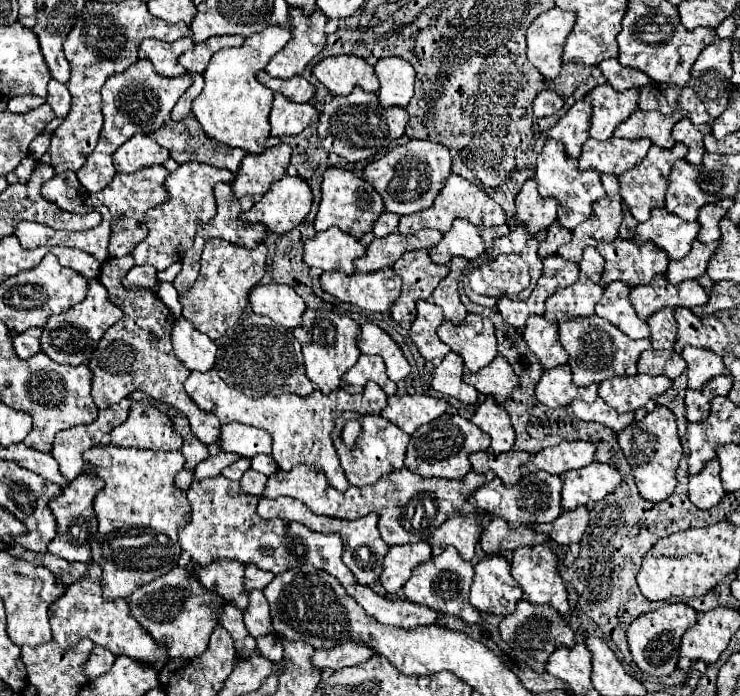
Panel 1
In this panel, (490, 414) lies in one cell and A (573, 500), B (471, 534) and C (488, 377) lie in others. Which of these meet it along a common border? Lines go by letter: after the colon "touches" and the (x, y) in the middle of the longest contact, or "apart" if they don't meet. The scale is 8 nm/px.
A: apart
B: apart
C: touches (495, 400)

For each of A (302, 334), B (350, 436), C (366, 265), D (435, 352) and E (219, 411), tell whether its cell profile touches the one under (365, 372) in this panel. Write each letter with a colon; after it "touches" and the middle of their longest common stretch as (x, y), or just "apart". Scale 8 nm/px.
A: touches (347, 370)
B: apart
C: apart
D: apart
E: touches (364, 387)

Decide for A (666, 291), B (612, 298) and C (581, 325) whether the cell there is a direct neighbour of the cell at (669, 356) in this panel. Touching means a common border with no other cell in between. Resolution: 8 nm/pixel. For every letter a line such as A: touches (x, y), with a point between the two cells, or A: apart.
A: touches (660, 309)
B: touches (649, 329)
C: touches (643, 352)

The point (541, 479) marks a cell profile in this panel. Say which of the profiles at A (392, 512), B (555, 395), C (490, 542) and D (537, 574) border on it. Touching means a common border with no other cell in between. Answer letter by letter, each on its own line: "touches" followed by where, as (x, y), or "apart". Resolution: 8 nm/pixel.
A: touches (477, 507)
B: apart
C: touches (508, 523)
D: apart

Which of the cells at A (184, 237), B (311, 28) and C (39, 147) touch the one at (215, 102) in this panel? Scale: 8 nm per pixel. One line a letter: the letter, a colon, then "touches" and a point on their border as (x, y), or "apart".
A: apart
B: touches (284, 45)
C: apart

